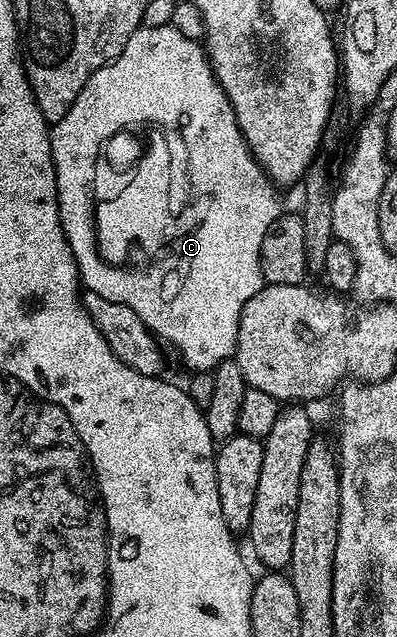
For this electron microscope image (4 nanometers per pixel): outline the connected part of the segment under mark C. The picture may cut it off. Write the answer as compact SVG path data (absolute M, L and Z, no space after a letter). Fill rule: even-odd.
M172 24L162 27L139 27L128 39L124 51L120 51L117 59L97 69L88 79L88 83L84 83L80 95L76 95L76 99L68 107L68 115L64 115L64 119L53 122L50 129L50 154L54 160L56 183L58 184L60 223L74 252L74 261L78 265L78 276L81 284L85 288L87 285L90 288L89 292L103 302L126 304L128 307L132 307L136 311L136 315L140 315L140 319L148 326L151 333L161 338L167 346L170 344L178 352L179 359L190 368L190 371L212 371L222 361L231 360L235 356L238 324L241 321L244 305L264 286L262 272L260 271L260 243L264 243L264 235L268 235L268 227L272 227L272 223L277 219L278 214L283 212L284 205L278 202L277 191L279 192L279 190L276 188L275 182L270 180L269 175L258 166L256 158L250 154L244 135L236 123L232 103L228 103L228 95L224 95L220 83L214 78L214 72L205 48L199 42L182 35L180 31L174 29ZM126 117L135 117L136 120L147 121L150 125L158 124L155 129L147 131L146 142L143 144L144 148L141 152L137 152L137 149L142 145L140 138L130 137L126 141ZM154 149L164 149L164 155L168 157L168 165L166 165L168 167L168 191L166 191L168 201L162 203L162 207L168 205L170 225L168 225L166 233L160 237L160 241L156 245L152 245L152 249L146 249L144 245L140 245L140 241L130 241L128 251L124 251L124 255L122 255L122 251L112 249L114 247L114 241L112 241L112 205L132 185L136 175L142 173L142 163L150 161ZM224 157L230 157L232 161L238 161L240 163L238 171L228 169L228 173L224 173L222 167L220 169L214 167L214 165L208 167L204 163L204 161L220 161L220 159L224 161Z

